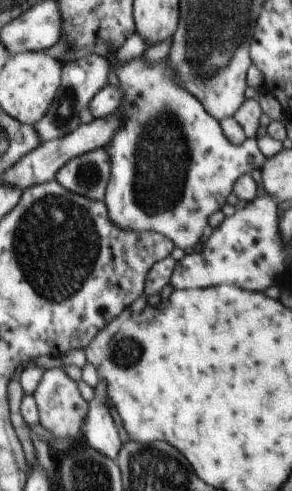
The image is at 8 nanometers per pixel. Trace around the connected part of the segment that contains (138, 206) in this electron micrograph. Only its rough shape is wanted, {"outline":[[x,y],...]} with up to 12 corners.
{"outline":[[168,60],[114,68],[123,122],[105,147],[117,228],[188,252],[243,174]]}

